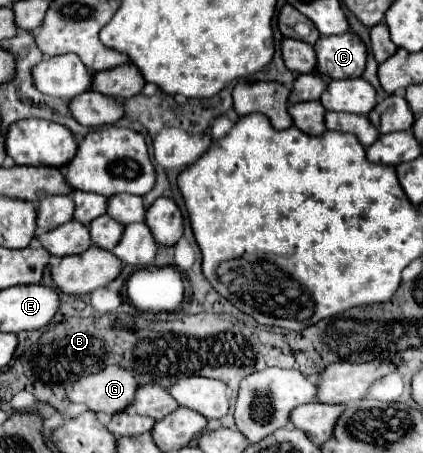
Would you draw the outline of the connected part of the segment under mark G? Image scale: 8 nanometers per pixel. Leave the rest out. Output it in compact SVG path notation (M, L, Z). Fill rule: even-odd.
M111 365L73 383L69 399L73 403L85 403L95 413L101 411L107 415L115 415L125 411L135 401L135 393L135 377L127 369Z

